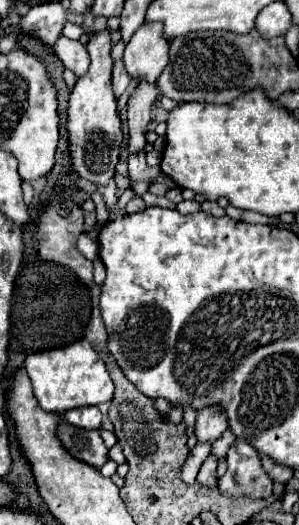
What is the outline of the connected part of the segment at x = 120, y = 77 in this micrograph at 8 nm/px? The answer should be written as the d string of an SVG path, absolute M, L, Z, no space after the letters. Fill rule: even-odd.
M118 61L118 63L114 65L114 71L112 71L112 87L114 87L114 95L120 97L120 95L128 89L128 85L130 85L130 77L128 77L128 73L124 71L122 61Z

